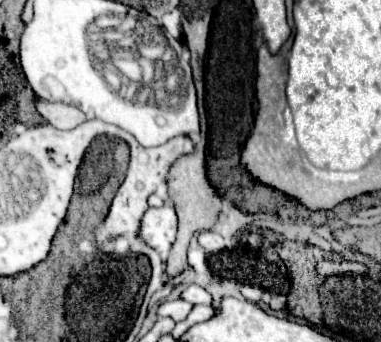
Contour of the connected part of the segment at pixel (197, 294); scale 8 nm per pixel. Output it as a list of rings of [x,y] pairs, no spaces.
[[[195,284],[190,285],[190,287],[188,287],[180,297],[192,304],[210,305],[210,303],[212,303],[212,297],[204,291],[204,287]]]

